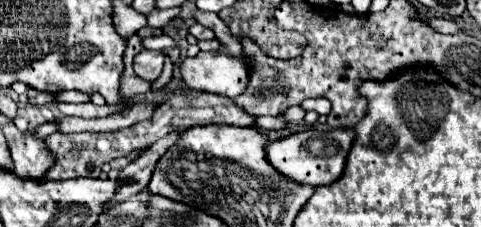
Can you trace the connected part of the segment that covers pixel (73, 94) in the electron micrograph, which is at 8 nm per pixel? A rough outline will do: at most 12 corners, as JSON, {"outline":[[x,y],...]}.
{"outline":[[77,90],[57,92],[57,102],[89,102],[89,94]]}

